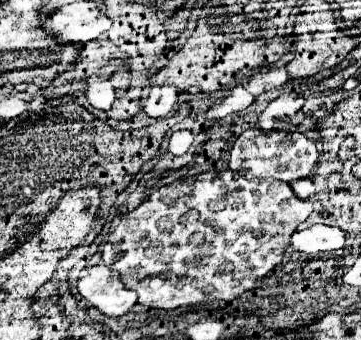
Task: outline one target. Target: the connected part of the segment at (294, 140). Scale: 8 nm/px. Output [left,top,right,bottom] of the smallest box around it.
[227,128,319,184]

